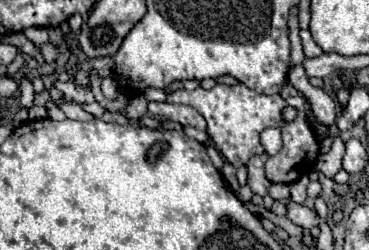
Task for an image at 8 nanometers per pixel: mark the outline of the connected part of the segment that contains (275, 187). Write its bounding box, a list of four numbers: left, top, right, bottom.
[269,183,290,200]

